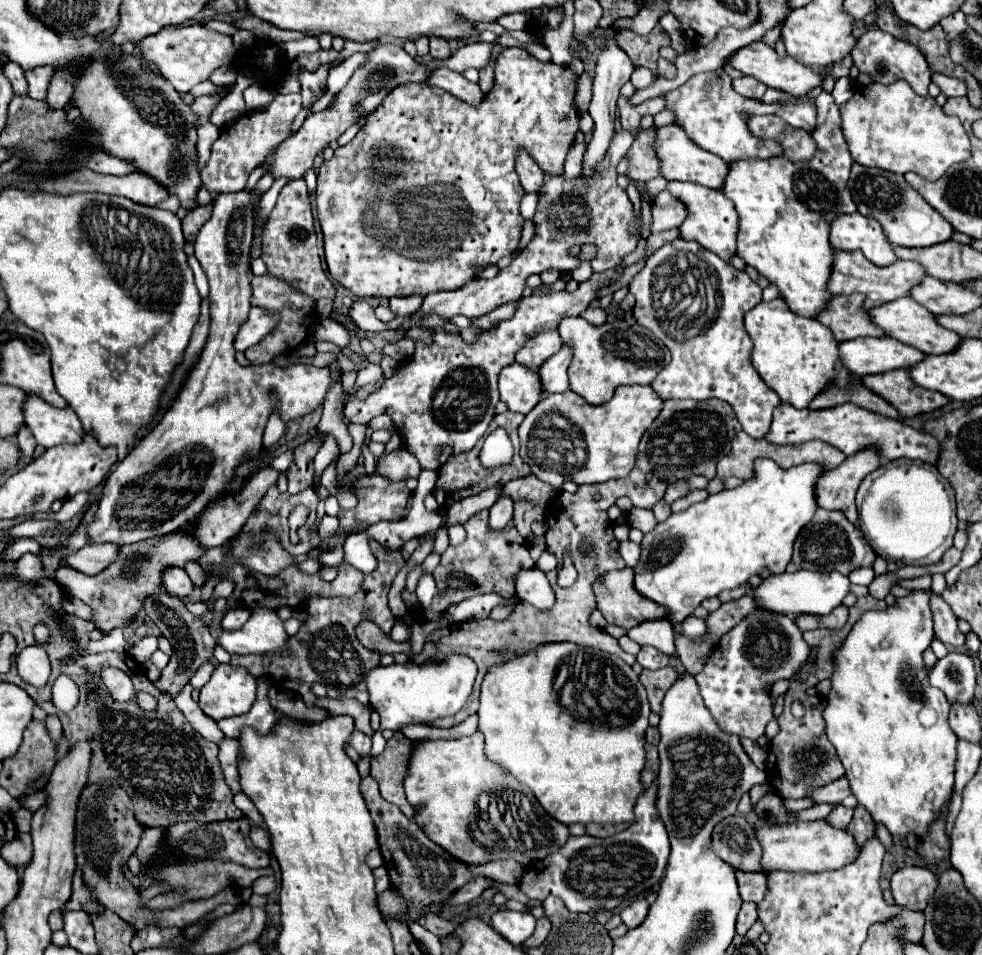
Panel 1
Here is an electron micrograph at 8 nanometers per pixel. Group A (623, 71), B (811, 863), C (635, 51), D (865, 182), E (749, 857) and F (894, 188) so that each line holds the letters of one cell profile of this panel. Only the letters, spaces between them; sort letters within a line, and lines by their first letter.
A
B
C
D F
E

